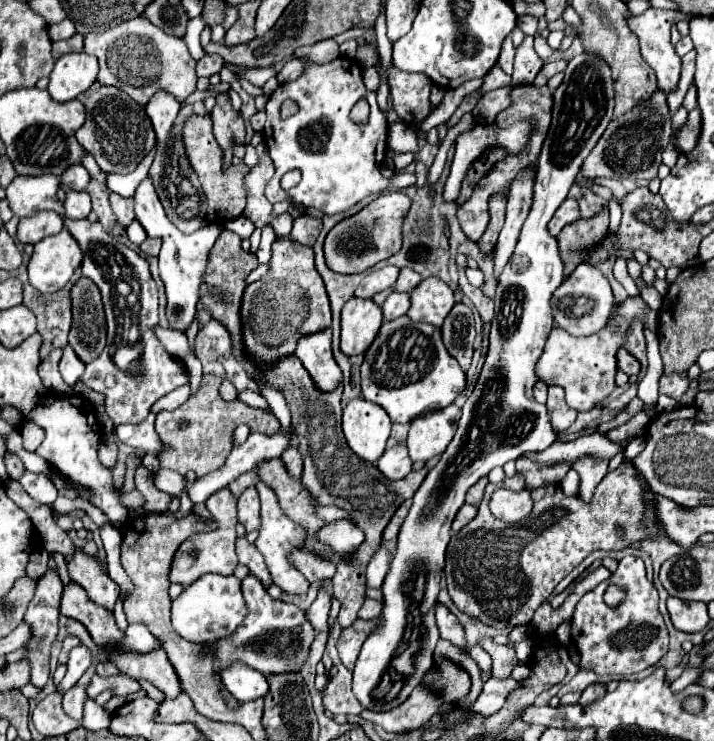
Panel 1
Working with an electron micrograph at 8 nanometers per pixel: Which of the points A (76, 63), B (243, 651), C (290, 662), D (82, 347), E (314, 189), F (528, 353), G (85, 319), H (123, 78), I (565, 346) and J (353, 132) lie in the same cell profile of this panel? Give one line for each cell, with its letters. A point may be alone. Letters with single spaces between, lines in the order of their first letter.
A
B C
D G
E J
F
H
I

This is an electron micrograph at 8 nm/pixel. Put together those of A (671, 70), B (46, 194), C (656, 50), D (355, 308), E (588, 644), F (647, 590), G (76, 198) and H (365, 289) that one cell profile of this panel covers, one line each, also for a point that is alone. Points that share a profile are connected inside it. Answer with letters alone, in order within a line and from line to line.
A C
B
D
E F
G
H

